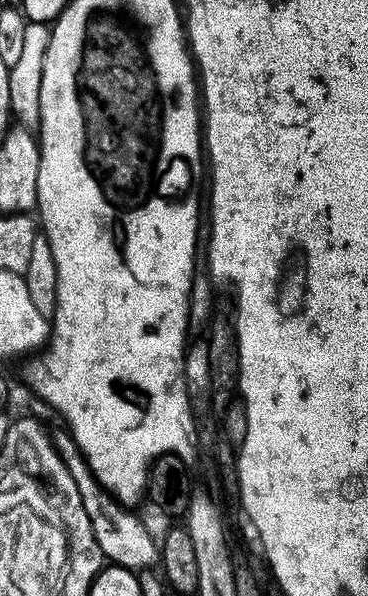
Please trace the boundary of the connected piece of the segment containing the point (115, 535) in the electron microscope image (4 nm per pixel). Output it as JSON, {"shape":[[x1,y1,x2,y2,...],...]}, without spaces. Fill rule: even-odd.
{"shape":[[57,426,49,429,50,440,60,454,60,458,68,466,68,474,72,474,72,482,76,482,76,490,80,490,80,502,84,502,84,514,88,514,88,522,92,522,92,534,100,546,103,557,113,565,141,572,155,567,160,560,160,550,148,529,142,525,137,511,121,504,116,497,110,495,105,488,98,485,97,478,92,474,86,461,82,459,82,451,70,437,65,427]]}

